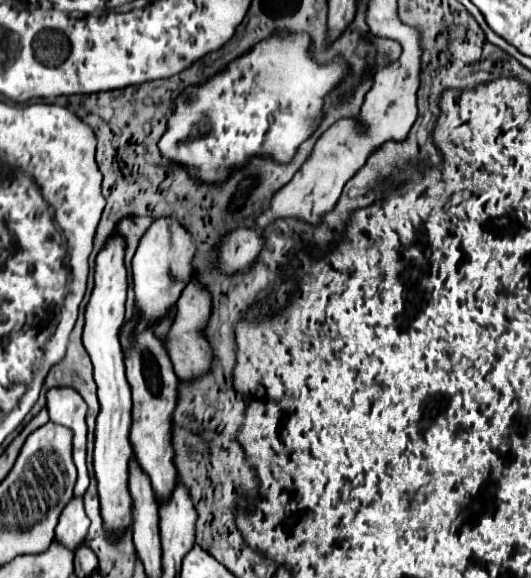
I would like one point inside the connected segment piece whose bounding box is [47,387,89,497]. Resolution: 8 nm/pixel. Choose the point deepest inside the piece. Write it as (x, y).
(65, 407)

